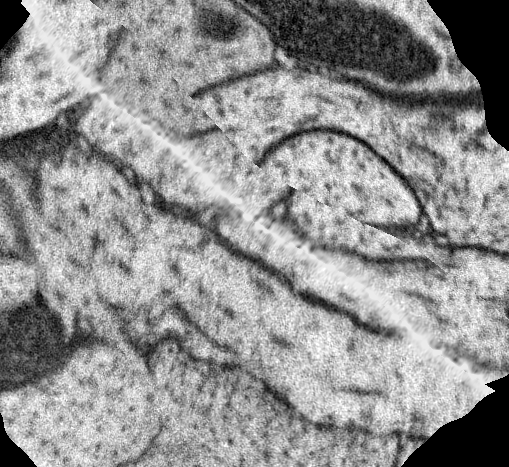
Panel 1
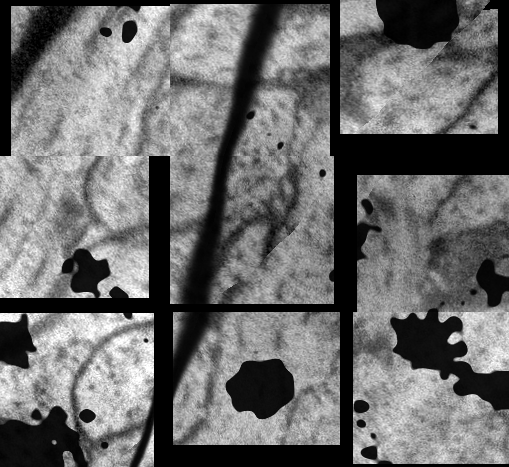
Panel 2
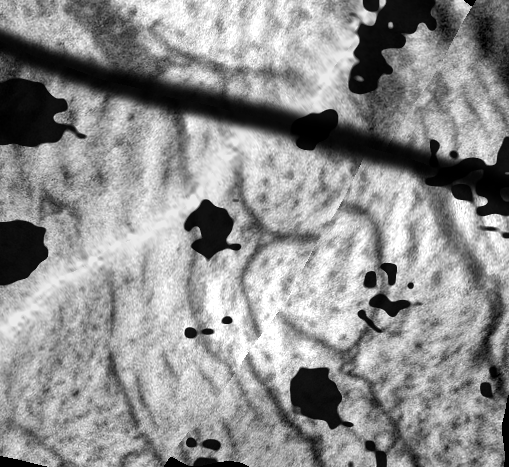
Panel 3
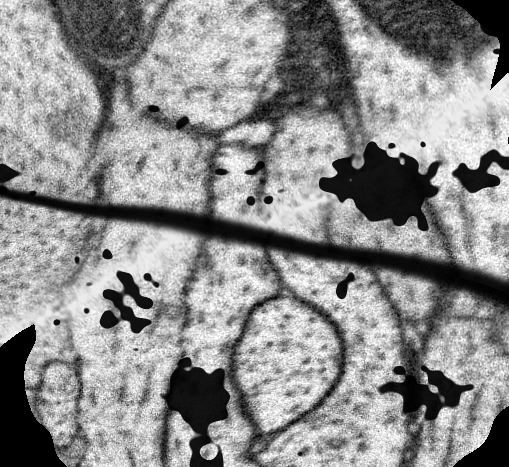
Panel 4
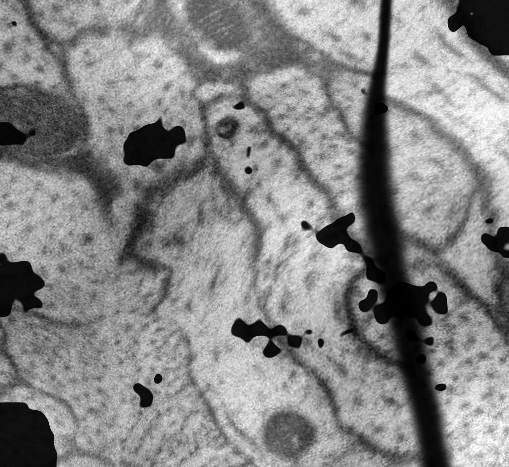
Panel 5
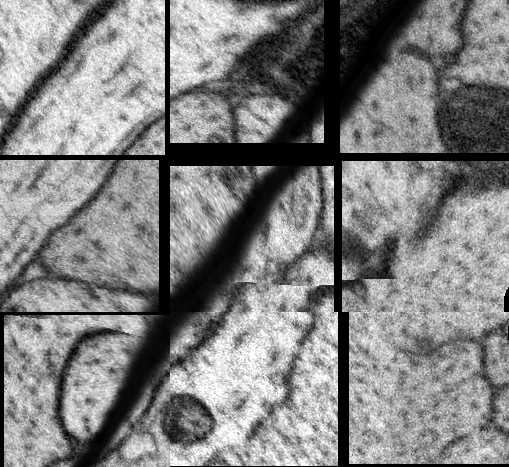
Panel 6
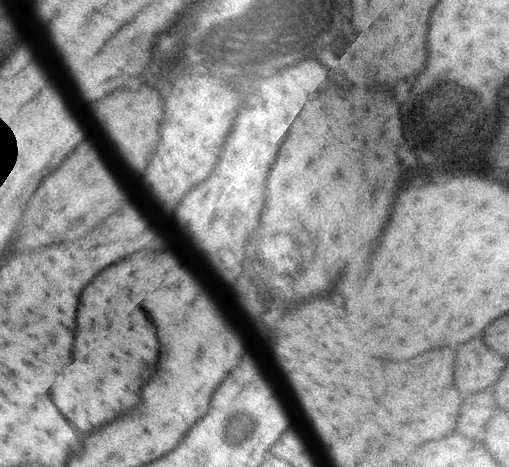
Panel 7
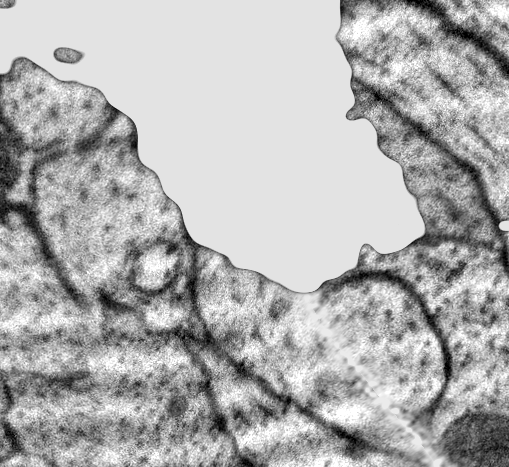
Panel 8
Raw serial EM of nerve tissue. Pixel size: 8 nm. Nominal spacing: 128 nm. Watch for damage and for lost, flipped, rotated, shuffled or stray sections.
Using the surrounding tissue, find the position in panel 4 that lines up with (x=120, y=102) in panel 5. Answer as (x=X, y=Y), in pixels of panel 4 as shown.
(x=183, y=60)

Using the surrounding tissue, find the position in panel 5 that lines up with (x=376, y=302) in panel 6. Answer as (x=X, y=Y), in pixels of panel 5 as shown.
(x=104, y=273)

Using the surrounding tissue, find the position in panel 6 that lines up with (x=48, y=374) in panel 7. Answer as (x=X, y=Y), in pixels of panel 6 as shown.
(x=24, y=419)

